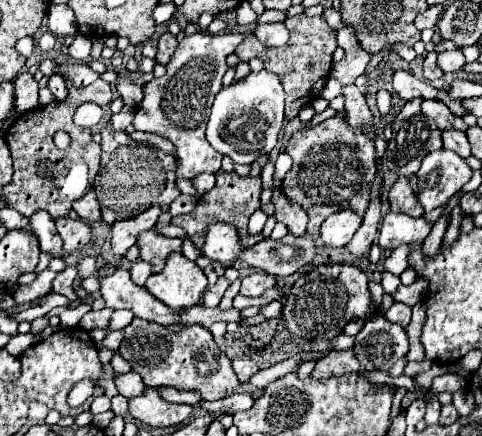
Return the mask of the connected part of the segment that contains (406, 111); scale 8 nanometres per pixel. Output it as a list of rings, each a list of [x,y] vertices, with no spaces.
[[[413,99],[413,101],[406,102],[404,105],[404,109],[394,118],[393,122],[403,121],[409,119],[413,115],[416,115],[420,112],[420,105],[422,103],[422,99]]]

